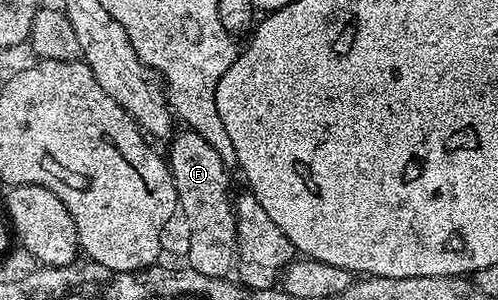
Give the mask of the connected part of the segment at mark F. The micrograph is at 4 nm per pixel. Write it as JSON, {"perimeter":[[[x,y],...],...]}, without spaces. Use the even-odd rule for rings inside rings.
{"perimeter":[[[189,130],[175,131],[168,147],[168,163],[176,186],[180,216],[186,219],[186,228],[190,231],[190,249],[186,252],[189,267],[200,270],[200,274],[226,276],[229,268],[231,271],[235,267],[238,251],[234,202],[230,176],[226,173],[228,165],[200,134]]]}

